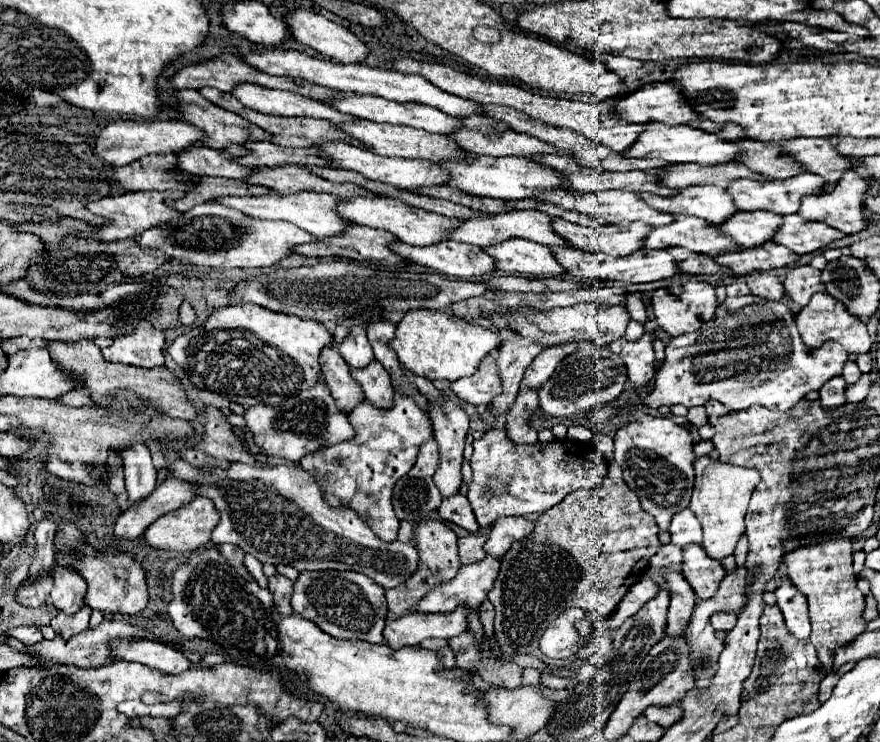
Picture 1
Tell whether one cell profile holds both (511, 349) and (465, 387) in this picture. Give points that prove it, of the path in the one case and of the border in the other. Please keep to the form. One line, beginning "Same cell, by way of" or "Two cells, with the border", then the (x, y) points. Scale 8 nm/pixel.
Two cells, with the border (489, 406), (490, 402), (493, 401), (493, 399), (497, 397), (498, 394), (502, 394), (502, 383), (498, 372), (498, 365), (495, 353)

